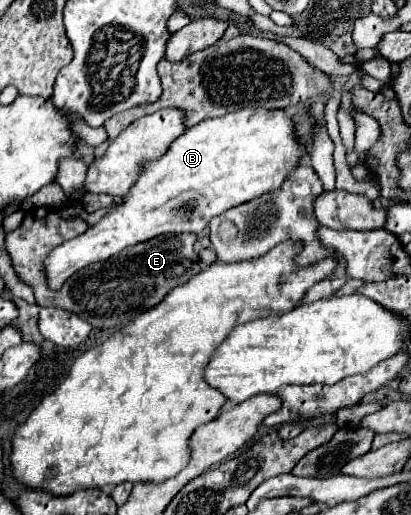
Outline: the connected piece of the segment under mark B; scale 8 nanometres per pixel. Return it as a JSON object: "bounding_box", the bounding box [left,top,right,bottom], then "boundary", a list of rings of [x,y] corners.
{"bounding_box":[44,109,306,291],"boundary":[[[238,109],[224,117],[204,119],[198,125],[184,131],[170,149],[154,161],[144,161],[142,171],[136,183],[130,187],[130,193],[110,209],[96,225],[88,227],[86,233],[64,241],[44,259],[44,275],[48,287],[58,291],[76,271],[88,267],[96,261],[106,261],[118,255],[122,249],[144,243],[164,233],[200,233],[212,217],[224,213],[230,207],[242,205],[262,193],[280,189],[282,181],[288,177],[294,165],[300,165],[306,151],[298,145],[294,137],[294,121],[284,111],[266,111],[266,109]]]}

